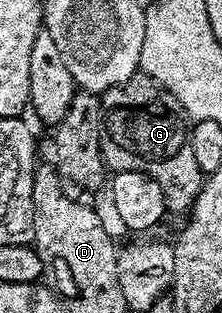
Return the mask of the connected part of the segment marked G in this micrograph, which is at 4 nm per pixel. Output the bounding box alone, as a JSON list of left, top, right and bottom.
[101,70,199,213]

